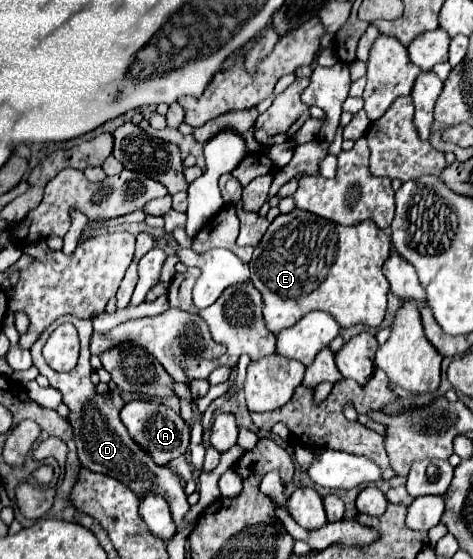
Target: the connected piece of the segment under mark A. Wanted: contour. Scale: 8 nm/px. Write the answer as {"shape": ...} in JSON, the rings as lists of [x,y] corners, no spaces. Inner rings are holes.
{"shape":[[[133,400],[123,406],[121,422],[127,426],[131,438],[135,438],[135,442],[151,454],[151,458],[157,466],[169,464],[177,456],[185,454],[189,448],[189,434],[191,434],[189,424],[177,412],[167,408],[165,404],[151,402],[151,400]]]}

